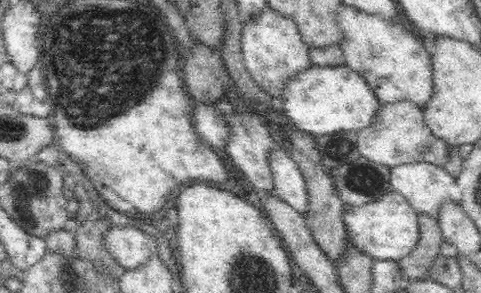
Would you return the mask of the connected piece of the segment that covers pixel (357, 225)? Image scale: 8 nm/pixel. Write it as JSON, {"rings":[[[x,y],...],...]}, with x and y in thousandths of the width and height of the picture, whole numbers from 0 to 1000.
{"rings":[[[805,655],[788,683],[771,683],[755,703],[717,696],[713,765],[726,819],[751,853],[775,874],[780,887],[838,887],[838,874],[854,867],[871,819],[871,758],[867,717],[854,689],[830,655]]]}

